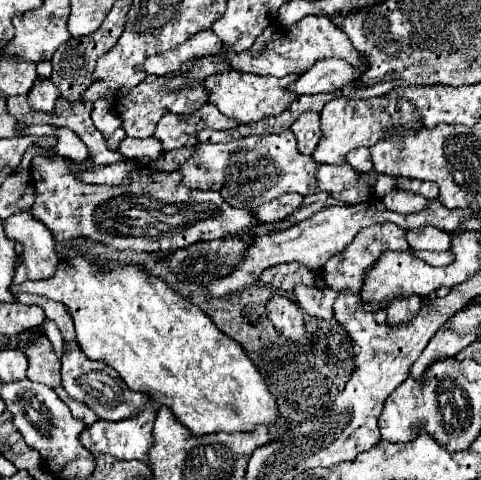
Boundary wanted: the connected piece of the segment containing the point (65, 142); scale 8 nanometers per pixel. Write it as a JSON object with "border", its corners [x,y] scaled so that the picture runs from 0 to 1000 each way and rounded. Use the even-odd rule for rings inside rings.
{"border":[[[62,260],[46,273],[50,281],[112,281],[116,285],[116,302],[112,302],[112,319],[125,327],[141,327],[150,335],[175,340],[183,327],[183,310],[170,298],[170,290],[137,269],[137,265],[108,265],[108,260]]]}

